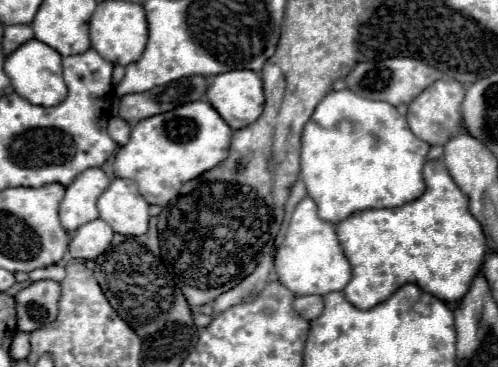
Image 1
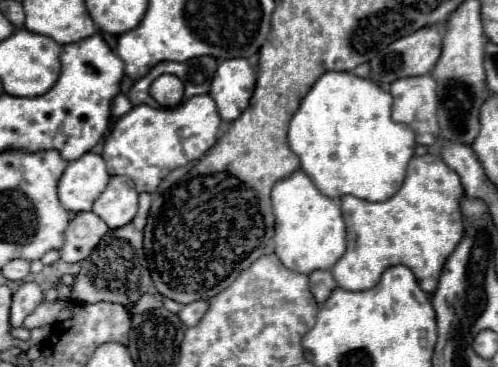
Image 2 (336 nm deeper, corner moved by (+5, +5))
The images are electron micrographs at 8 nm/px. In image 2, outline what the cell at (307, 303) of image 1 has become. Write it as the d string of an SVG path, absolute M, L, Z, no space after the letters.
M313 271L309 275L309 287L317 303L323 303L331 295L331 291L337 287L337 283L329 271Z

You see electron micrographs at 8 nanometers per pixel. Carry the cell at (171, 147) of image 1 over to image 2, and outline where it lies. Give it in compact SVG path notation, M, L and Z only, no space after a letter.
M195 95L173 109L137 105L127 115L117 119L105 141L103 159L107 163L107 171L109 175L131 177L139 193L155 193L157 185L171 169L185 167L187 163L201 159L215 145L219 125L221 117L209 95Z

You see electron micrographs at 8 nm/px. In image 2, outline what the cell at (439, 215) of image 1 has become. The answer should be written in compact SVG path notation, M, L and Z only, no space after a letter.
M427 153L409 161L405 183L391 199L371 203L353 195L341 197L341 211L347 225L347 251L331 269L337 285L347 291L367 291L379 283L387 267L405 265L413 271L425 293L435 293L441 269L463 235L463 195L459 175L439 157Z

